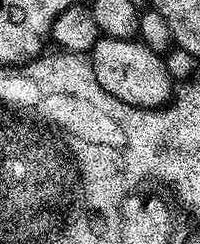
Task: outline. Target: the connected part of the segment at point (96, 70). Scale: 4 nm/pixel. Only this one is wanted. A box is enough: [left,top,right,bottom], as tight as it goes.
[89,38,173,108]

